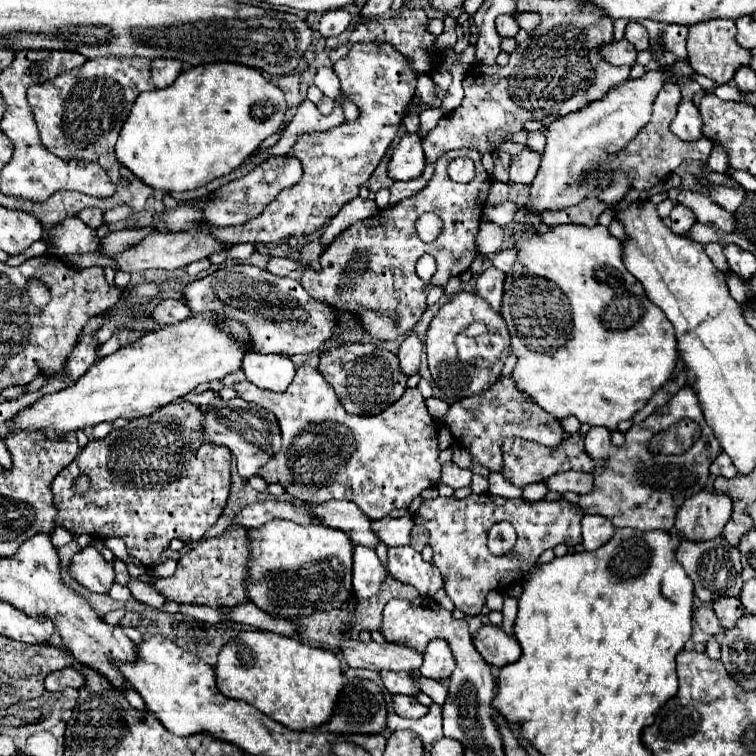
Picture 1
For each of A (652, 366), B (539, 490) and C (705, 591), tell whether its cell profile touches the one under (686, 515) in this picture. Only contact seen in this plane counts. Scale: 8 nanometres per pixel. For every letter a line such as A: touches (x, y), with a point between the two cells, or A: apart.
A: apart
B: apart
C: touches (702, 541)

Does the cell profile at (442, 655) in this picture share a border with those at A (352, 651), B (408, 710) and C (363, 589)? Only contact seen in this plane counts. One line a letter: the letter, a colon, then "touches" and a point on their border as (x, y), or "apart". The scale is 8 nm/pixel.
A: touches (422, 661)
B: apart
C: apart

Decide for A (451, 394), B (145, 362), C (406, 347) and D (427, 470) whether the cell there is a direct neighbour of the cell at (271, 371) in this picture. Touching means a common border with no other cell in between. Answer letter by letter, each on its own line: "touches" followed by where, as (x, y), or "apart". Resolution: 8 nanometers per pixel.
A: apart
B: touches (242, 359)
C: apart
D: touches (271, 389)

